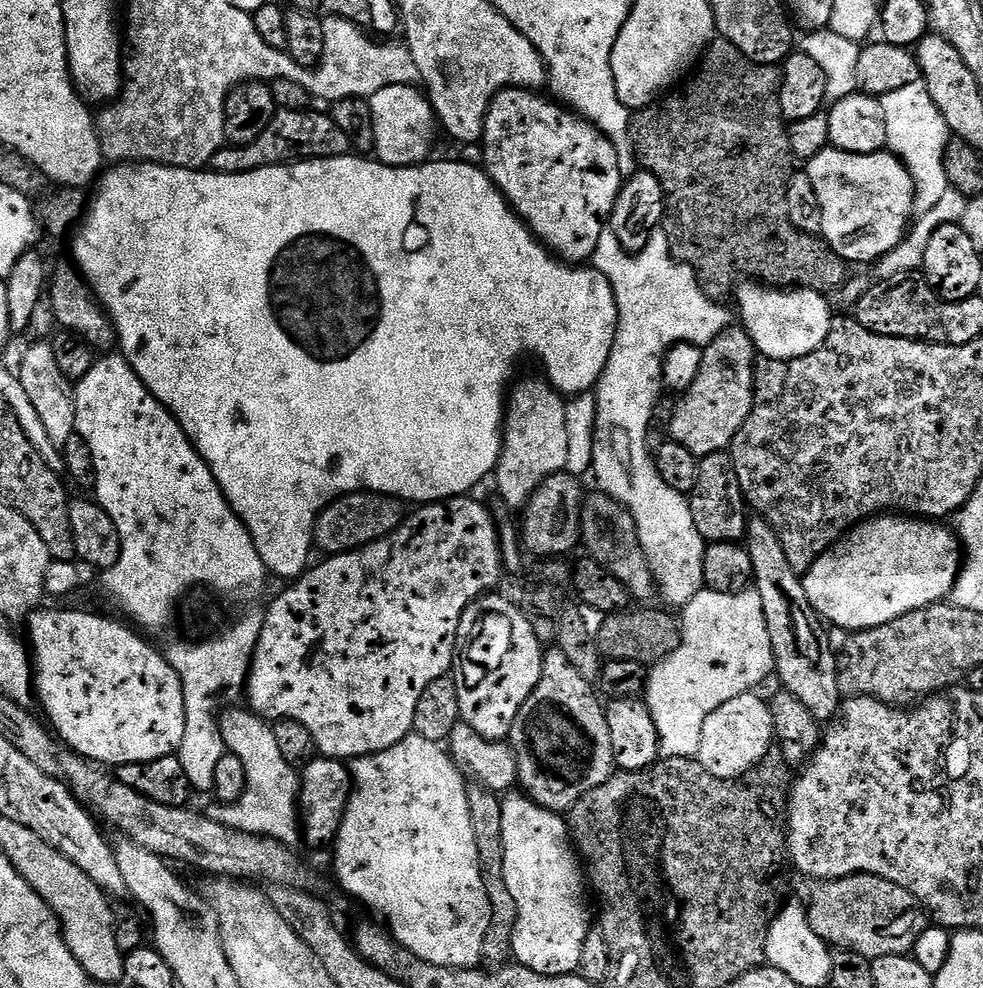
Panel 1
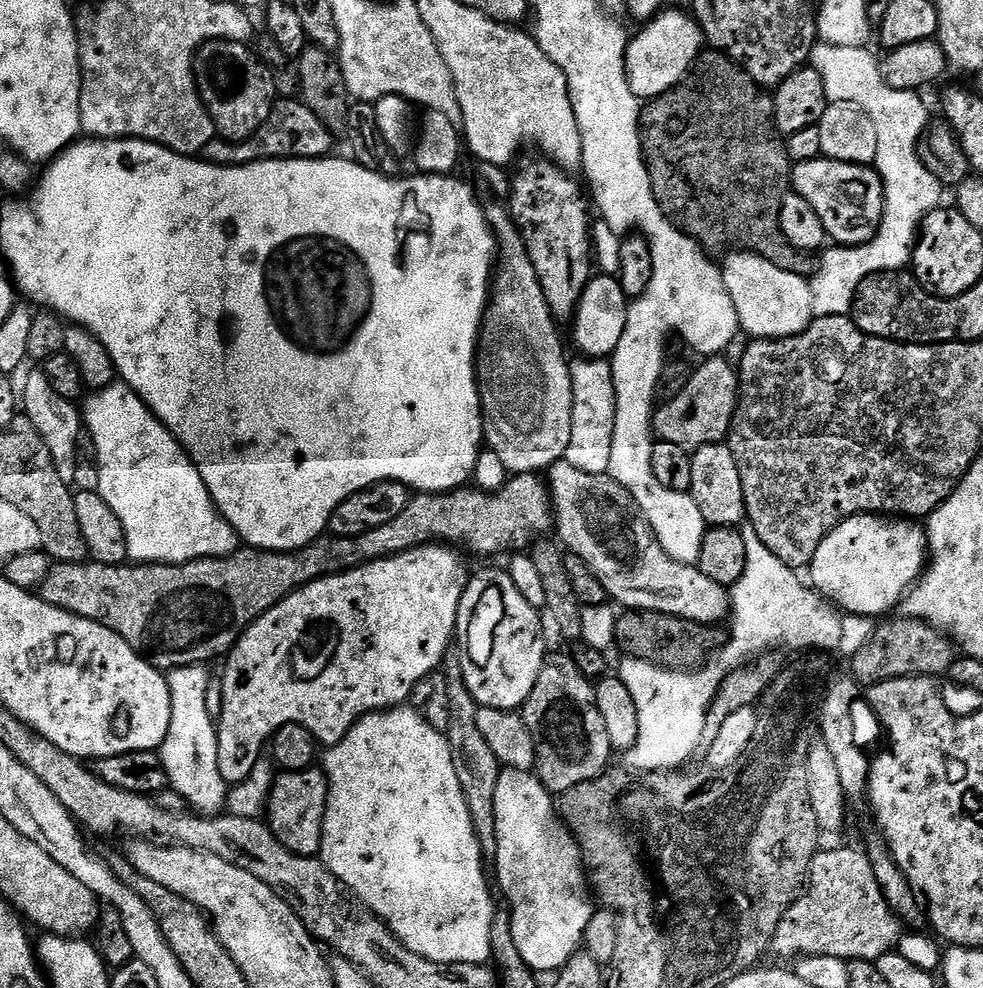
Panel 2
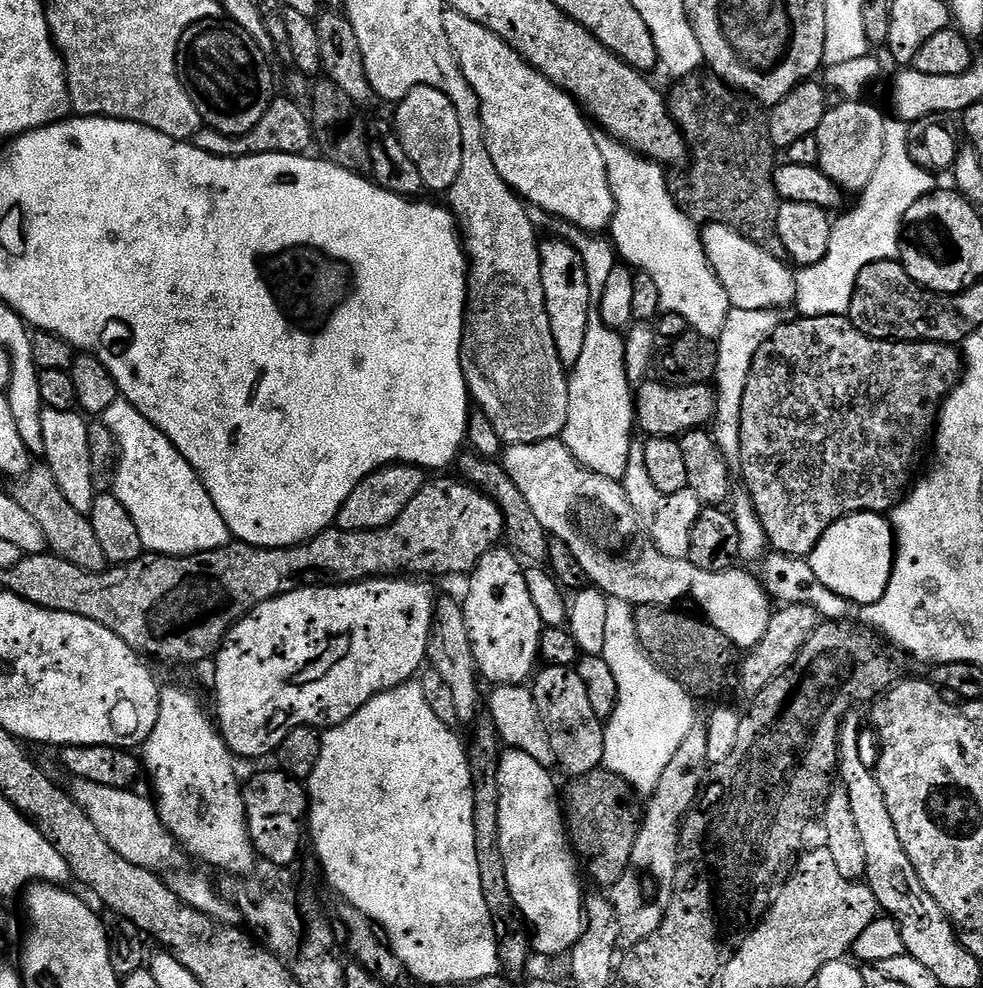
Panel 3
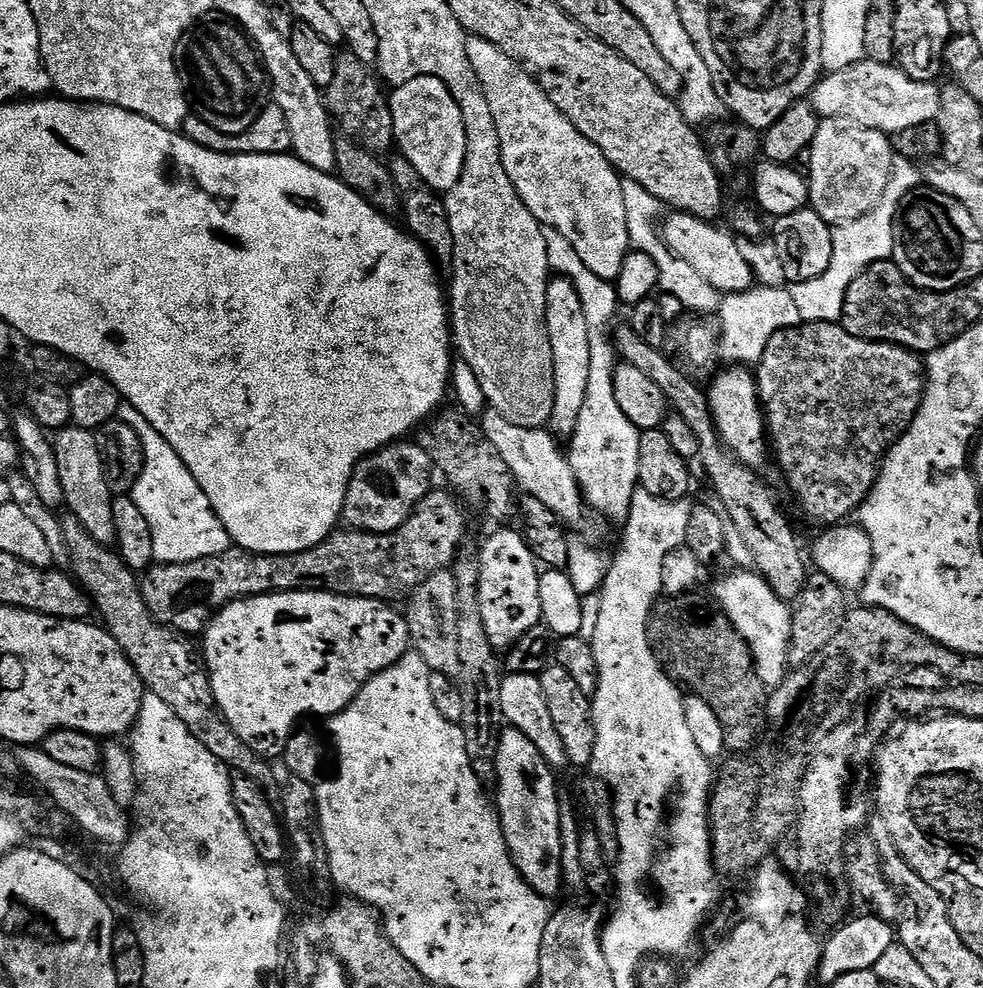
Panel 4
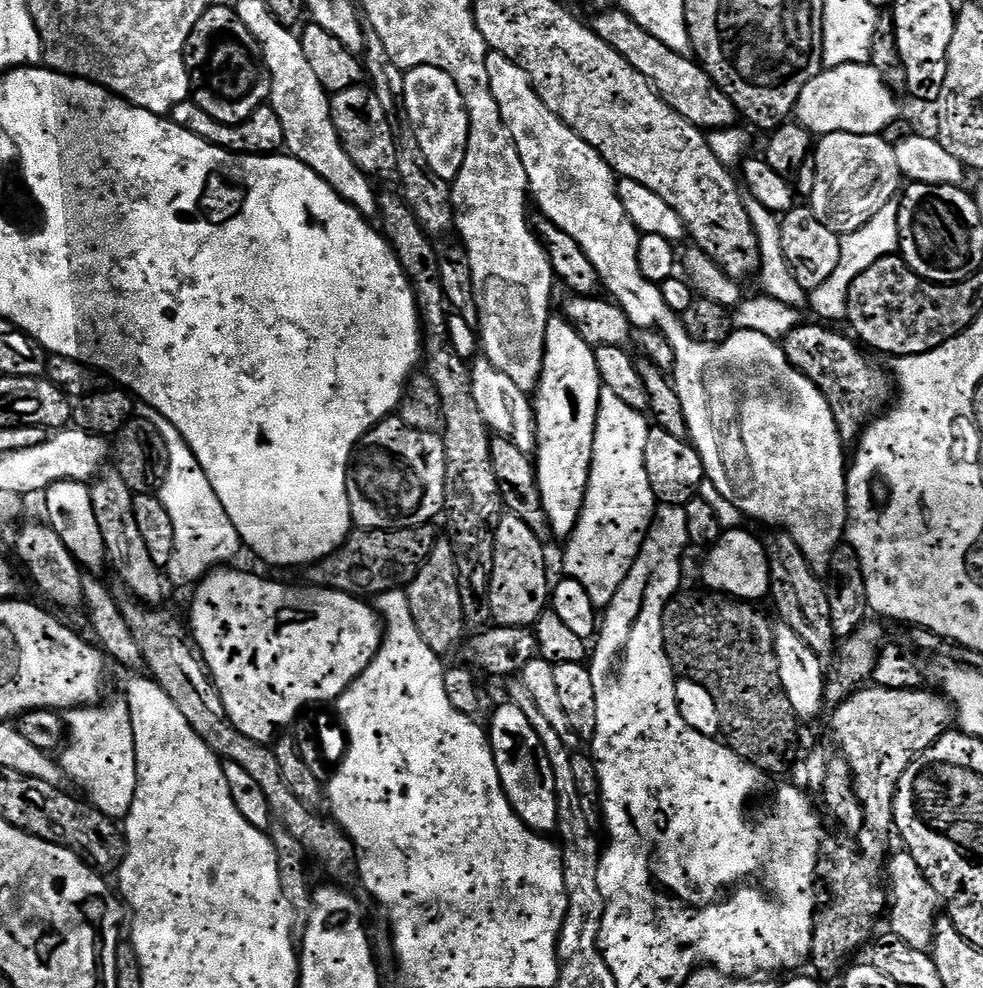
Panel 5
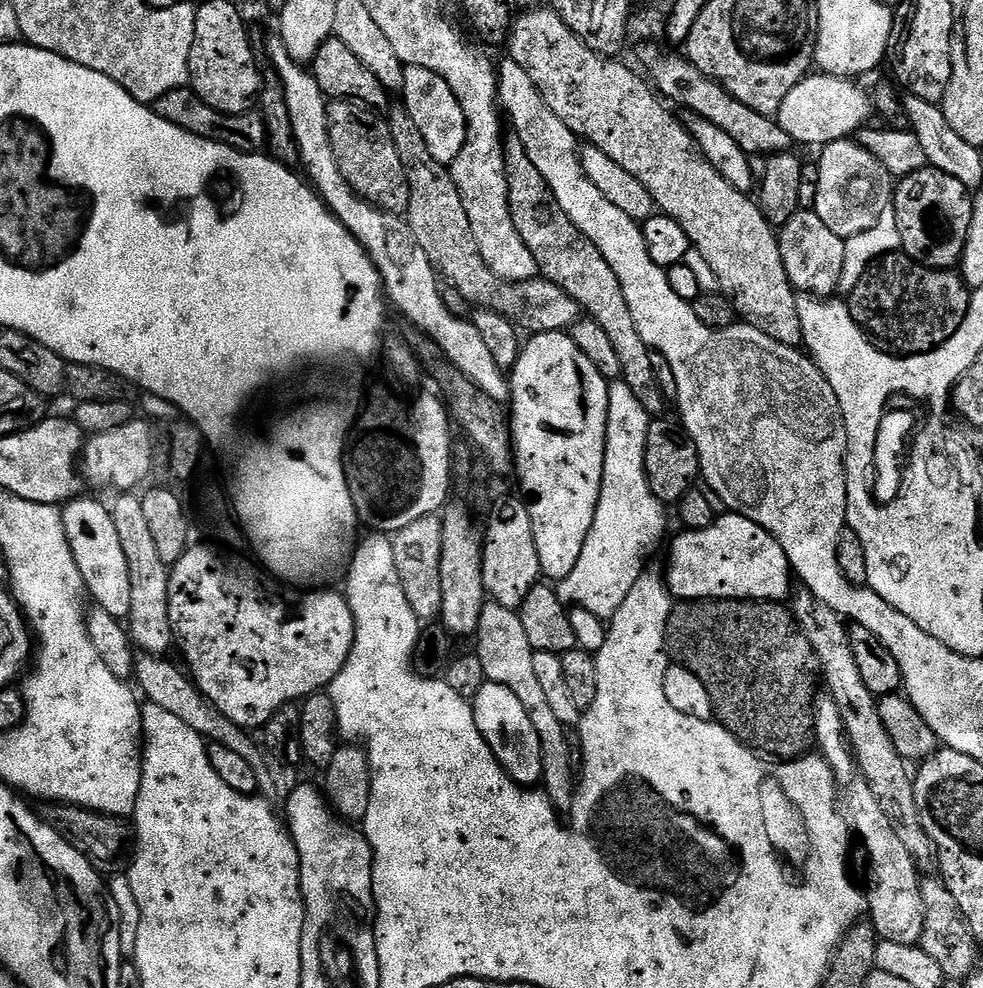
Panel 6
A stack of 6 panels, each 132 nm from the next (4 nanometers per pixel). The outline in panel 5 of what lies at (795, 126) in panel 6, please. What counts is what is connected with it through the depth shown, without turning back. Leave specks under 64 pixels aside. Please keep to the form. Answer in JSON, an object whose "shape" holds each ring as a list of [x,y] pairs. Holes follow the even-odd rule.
{"shape":[[[871,63],[847,64],[823,69],[799,94],[795,121],[813,135],[826,133],[881,135],[901,117],[899,100]]]}

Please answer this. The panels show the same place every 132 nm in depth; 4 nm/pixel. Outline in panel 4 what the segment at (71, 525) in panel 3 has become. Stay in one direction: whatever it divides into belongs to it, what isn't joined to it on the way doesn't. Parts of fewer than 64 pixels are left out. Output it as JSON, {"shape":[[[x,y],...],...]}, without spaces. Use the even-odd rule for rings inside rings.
{"shape":[[[68,514],[63,517],[62,523],[65,530],[66,545],[69,546],[71,569],[79,580],[85,592],[88,593],[95,611],[105,620],[106,630],[118,642],[118,646],[126,654],[126,658],[134,666],[140,676],[145,689],[151,695],[162,698],[182,722],[228,768],[229,773],[245,776],[259,784],[265,792],[272,794],[277,791],[276,772],[271,768],[269,761],[260,756],[226,722],[226,718],[216,705],[212,693],[212,684],[208,680],[205,665],[192,653],[192,648],[187,644],[185,637],[167,624],[155,620],[152,612],[146,606],[143,594],[140,593],[141,581],[137,573],[128,569],[126,562],[120,557],[119,551],[113,550],[109,545],[98,542],[78,518]]]}

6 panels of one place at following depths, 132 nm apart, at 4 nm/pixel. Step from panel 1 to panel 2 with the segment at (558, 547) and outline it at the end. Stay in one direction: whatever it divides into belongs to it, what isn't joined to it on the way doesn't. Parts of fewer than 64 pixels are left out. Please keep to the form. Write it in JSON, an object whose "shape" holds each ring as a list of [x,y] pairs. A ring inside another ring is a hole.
{"shape":[[[521,472],[509,475],[502,488],[496,492],[482,492],[475,486],[465,486],[452,492],[422,492],[413,495],[406,510],[402,510],[402,514],[398,514],[394,522],[378,526],[378,530],[366,530],[366,534],[357,536],[325,534],[296,552],[261,552],[259,548],[244,546],[231,556],[192,560],[188,564],[132,562],[127,566],[106,566],[95,562],[56,562],[48,572],[46,582],[42,582],[38,589],[38,595],[58,610],[66,610],[78,618],[92,620],[95,624],[104,624],[106,630],[121,636],[139,656],[150,662],[150,666],[161,670],[188,668],[191,664],[208,666],[211,665],[211,660],[219,661],[227,657],[240,640],[241,634],[259,616],[266,614],[291,592],[304,588],[310,582],[337,576],[363,564],[384,560],[387,556],[397,556],[433,542],[459,546],[465,553],[473,552],[476,556],[492,556],[495,552],[520,554],[531,549],[537,540],[545,539],[553,528],[552,492],[548,488],[547,479],[534,472]]]}

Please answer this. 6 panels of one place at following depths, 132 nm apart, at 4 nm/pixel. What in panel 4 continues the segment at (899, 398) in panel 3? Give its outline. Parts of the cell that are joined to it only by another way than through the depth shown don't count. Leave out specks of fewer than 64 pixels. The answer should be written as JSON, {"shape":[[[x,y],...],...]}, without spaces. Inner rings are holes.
{"shape":[[[803,322],[770,338],[754,375],[774,460],[776,456],[784,467],[801,510],[814,523],[824,524],[820,526],[845,523],[872,492],[888,449],[918,414],[926,383],[925,361],[900,344],[858,338],[839,323]]]}

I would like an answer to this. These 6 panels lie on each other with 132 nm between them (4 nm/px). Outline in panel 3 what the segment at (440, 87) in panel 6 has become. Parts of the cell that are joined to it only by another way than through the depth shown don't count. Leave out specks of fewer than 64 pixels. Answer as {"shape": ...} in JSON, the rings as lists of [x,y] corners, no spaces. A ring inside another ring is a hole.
{"shape":[[[415,87],[395,108],[396,116],[392,120],[396,135],[403,150],[418,167],[425,187],[440,194],[447,192],[462,168],[462,128],[454,104],[434,87]]]}

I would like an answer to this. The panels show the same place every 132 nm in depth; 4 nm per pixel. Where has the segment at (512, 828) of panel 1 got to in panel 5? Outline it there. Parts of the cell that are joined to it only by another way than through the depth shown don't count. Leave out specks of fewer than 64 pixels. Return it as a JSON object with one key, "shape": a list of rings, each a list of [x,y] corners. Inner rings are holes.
{"shape":[[[500,704],[493,710],[492,721],[486,724],[486,731],[492,741],[502,790],[518,818],[533,832],[555,833],[562,807],[561,801],[556,801],[556,772],[544,749],[544,740],[532,725],[531,718],[516,704]]]}

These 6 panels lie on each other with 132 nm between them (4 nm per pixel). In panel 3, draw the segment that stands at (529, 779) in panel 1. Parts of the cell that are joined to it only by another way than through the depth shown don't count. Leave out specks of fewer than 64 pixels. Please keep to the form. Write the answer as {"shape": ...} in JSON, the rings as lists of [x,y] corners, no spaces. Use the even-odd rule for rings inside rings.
{"shape":[[[541,667],[535,673],[530,687],[557,765],[561,769],[564,767],[572,778],[597,771],[604,762],[605,721],[594,714],[586,694],[586,685],[582,683],[582,678],[578,678],[576,669]]]}

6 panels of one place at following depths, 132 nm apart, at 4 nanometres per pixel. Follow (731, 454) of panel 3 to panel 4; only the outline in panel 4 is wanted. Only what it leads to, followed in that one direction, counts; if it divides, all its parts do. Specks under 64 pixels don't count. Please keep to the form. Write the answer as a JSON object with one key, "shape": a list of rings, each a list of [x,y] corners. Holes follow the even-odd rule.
{"shape":[[[754,286],[744,292],[727,293],[718,313],[723,328],[721,359],[730,364],[744,366],[759,363],[770,338],[786,328],[803,323],[794,297],[787,287]]]}

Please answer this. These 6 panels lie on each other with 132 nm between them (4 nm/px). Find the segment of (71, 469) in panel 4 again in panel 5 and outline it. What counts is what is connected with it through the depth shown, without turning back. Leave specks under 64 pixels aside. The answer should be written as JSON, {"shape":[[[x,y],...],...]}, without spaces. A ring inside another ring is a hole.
{"shape":[[[108,466],[91,481],[94,518],[98,518],[98,527],[102,530],[102,540],[106,542],[107,563],[112,564],[116,576],[129,588],[131,595],[139,603],[149,606],[160,606],[164,600],[165,573],[154,566],[154,558],[150,558],[150,549],[138,531],[138,522],[134,519],[133,493],[126,482],[117,474],[115,467]]]}

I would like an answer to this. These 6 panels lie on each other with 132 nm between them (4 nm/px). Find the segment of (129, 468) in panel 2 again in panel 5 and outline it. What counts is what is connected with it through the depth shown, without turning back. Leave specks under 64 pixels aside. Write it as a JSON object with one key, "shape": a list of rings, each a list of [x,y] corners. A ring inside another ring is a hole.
{"shape":[[[144,406],[139,409],[141,420],[149,420],[158,430],[168,455],[166,478],[160,483],[158,495],[162,506],[166,506],[166,514],[170,514],[170,526],[174,526],[174,550],[170,554],[170,562],[166,569],[169,581],[176,584],[195,585],[212,569],[227,565],[242,549],[242,541],[238,530],[234,530],[234,522],[230,522],[230,514],[222,510],[222,502],[218,502],[218,494],[214,494],[214,486],[210,486],[210,478],[198,466],[198,458],[186,446],[182,434],[158,410]]]}

